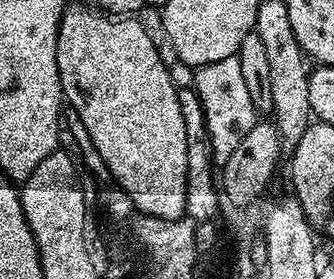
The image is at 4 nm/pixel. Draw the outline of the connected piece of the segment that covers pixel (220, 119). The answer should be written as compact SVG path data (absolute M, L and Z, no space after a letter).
M232 55L223 61L196 68L195 92L205 111L212 158L218 164L224 165L227 157L235 153L239 141L243 141L243 137L247 137L247 133L251 133L251 129L259 121L259 114L251 103L250 94L247 93L246 82L242 78L242 66L239 65L237 56Z

